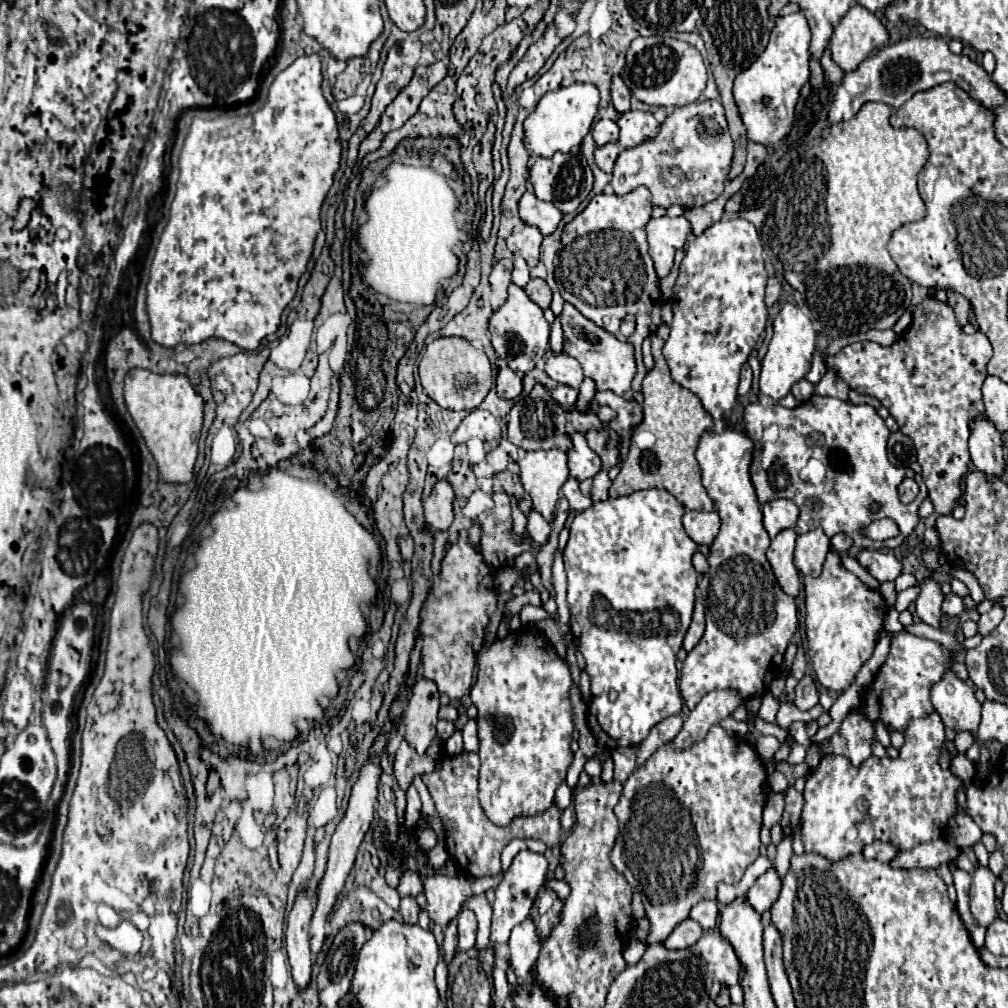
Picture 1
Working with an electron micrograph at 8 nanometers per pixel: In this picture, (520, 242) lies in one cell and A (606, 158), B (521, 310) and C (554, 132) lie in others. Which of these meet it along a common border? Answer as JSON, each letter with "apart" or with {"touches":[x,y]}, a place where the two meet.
{"A":"apart","B":"apart","C":"apart"}

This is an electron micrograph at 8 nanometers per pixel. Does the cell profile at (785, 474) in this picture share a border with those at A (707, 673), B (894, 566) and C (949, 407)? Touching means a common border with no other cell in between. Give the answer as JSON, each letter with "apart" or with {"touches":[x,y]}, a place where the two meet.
{"A":{"touches":[749,467]},"B":{"touches":[877,549]},"C":{"touches":[925,484]}}

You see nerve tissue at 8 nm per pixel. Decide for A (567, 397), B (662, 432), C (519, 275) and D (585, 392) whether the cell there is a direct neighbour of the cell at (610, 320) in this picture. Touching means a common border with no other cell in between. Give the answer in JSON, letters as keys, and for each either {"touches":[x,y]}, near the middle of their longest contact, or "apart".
{"A":"apart","B":{"touches":[642,380]},"C":"apart","D":"apart"}

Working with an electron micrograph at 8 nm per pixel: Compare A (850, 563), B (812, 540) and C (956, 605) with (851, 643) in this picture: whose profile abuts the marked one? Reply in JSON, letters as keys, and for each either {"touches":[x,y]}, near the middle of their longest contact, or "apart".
{"A":{"touches":[856,575]},"B":{"touches":[821,569]},"C":"apart"}

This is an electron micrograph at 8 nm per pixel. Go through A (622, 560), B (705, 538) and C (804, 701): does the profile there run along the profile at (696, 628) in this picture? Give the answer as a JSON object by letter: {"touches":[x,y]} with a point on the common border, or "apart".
{"A":{"touches":[690,620]},"B":"apart","C":"apart"}

